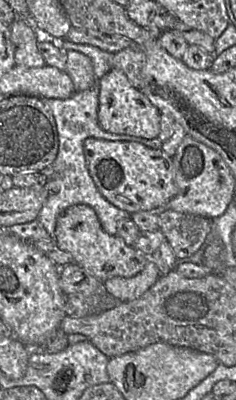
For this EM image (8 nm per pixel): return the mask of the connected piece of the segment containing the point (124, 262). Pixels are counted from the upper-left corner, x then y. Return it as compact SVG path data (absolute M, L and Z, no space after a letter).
M85 204L72 205L61 214L57 220L54 240L61 249L71 253L77 264L102 282L112 277L134 277L150 261L149 256L127 245L119 236L108 234L95 210Z

